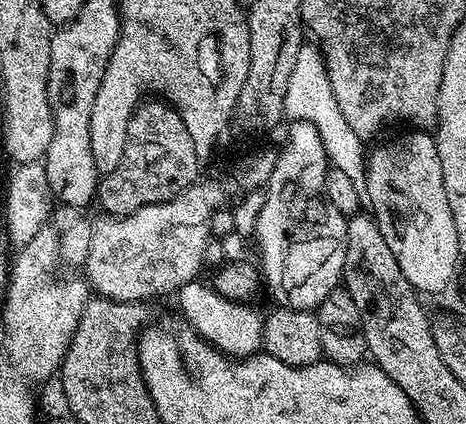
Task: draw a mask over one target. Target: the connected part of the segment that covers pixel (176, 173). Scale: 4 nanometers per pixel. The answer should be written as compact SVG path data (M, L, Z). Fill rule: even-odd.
M161 99L146 100L138 105L127 123L119 167L100 178L96 204L101 204L106 214L124 215L144 205L169 201L198 180L197 164L195 143L187 127L183 127L183 119L179 119L176 109Z

